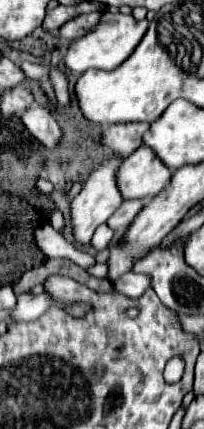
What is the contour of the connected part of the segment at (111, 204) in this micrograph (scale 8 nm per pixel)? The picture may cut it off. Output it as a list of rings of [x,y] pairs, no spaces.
[[[106,157],[106,163],[100,165],[96,171],[92,171],[92,175],[88,177],[88,181],[84,183],[82,191],[76,195],[76,199],[70,205],[70,221],[72,221],[72,235],[74,241],[80,245],[88,245],[92,239],[92,233],[98,225],[106,223],[106,219],[120,207],[122,203],[122,195],[116,187],[116,169],[118,169],[120,159]]]

